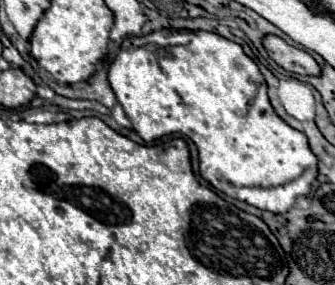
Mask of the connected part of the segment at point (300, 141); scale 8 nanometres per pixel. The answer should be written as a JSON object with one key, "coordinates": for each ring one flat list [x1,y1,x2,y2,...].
{"coordinates":[[194,32,192,40,184,46,162,46,158,34,128,38,110,66,108,80,130,118,132,128,144,142,152,142,156,136,174,132,188,136,198,146,198,154,202,158,200,174,224,194,226,184,234,188,260,190,260,202,254,200,252,206,272,214,288,212,298,196,310,194,312,182,318,176,318,158,312,154,308,138,288,126,274,112,266,94,264,76,240,44,212,32]]}

